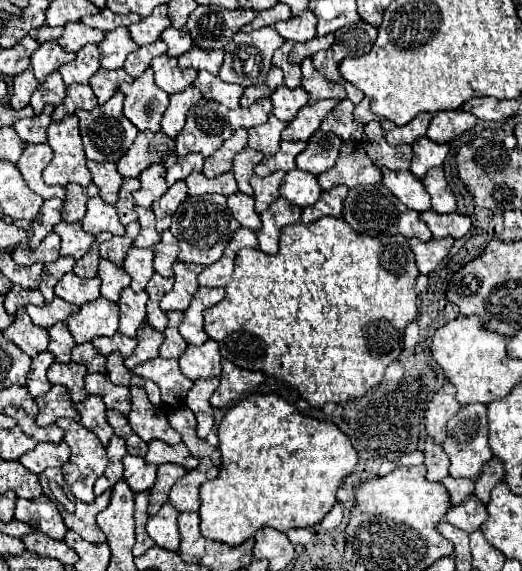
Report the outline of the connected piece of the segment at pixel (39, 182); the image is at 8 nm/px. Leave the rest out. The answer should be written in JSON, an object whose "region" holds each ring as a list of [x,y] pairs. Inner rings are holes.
{"region":[[[27,143],[21,159],[17,161],[17,167],[23,173],[29,189],[33,189],[37,195],[41,195],[43,199],[53,199],[53,197],[63,199],[65,187],[49,187],[41,177],[43,169],[51,163],[51,159],[53,159],[53,151],[49,149],[47,143],[43,143],[43,145]]]}

